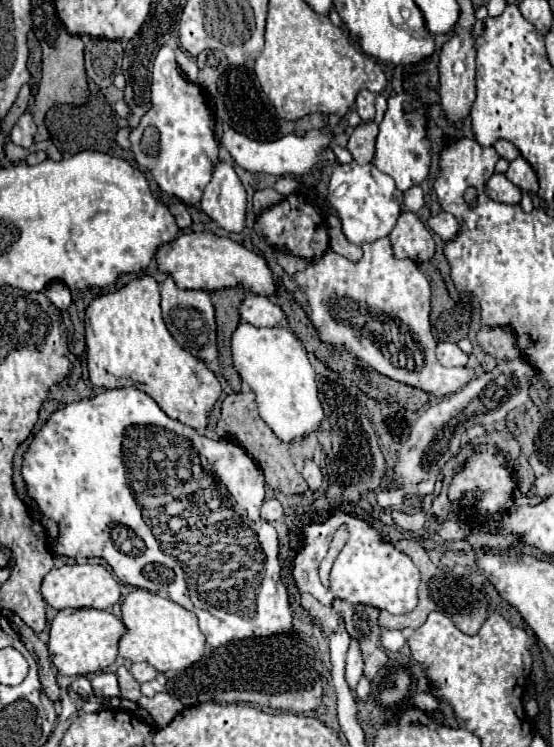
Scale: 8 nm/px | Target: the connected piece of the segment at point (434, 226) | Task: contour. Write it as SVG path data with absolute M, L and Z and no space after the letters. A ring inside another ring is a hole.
M444 211L438 215L430 216L426 222L426 226L439 235L443 241L452 239L459 231L457 219L450 213Z

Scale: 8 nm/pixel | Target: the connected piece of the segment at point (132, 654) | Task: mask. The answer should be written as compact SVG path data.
M135 589L127 595L121 605L121 619L127 625L127 633L119 641L119 655L131 663L147 661L159 673L183 671L197 663L205 655L205 635L199 631L197 615L185 607L173 603L171 599L159 597L157 593Z

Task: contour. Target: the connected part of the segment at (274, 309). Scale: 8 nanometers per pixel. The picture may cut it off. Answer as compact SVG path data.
M253 293L245 297L239 311L245 323L257 327L277 327L285 319L285 313L277 303L271 303L267 297L253 295Z

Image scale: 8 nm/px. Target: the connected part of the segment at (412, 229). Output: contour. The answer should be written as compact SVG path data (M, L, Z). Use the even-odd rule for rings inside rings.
M401 213L389 239L393 243L395 257L407 257L421 263L435 255L435 241L431 231L415 217L415 213Z

